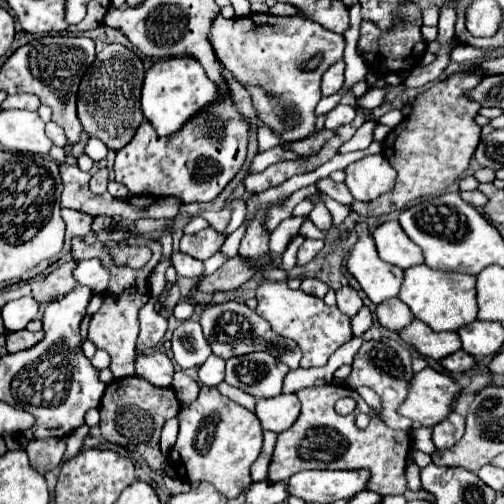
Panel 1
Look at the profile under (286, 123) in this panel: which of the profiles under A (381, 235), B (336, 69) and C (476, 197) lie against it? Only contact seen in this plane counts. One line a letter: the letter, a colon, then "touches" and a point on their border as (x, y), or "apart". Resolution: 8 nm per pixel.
A: apart
B: touches (323, 74)
C: apart

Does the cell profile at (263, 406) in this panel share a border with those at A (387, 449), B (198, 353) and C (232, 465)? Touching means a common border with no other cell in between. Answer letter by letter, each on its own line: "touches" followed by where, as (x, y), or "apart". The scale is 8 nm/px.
A: touches (297, 416)
B: apart
C: touches (258, 421)

